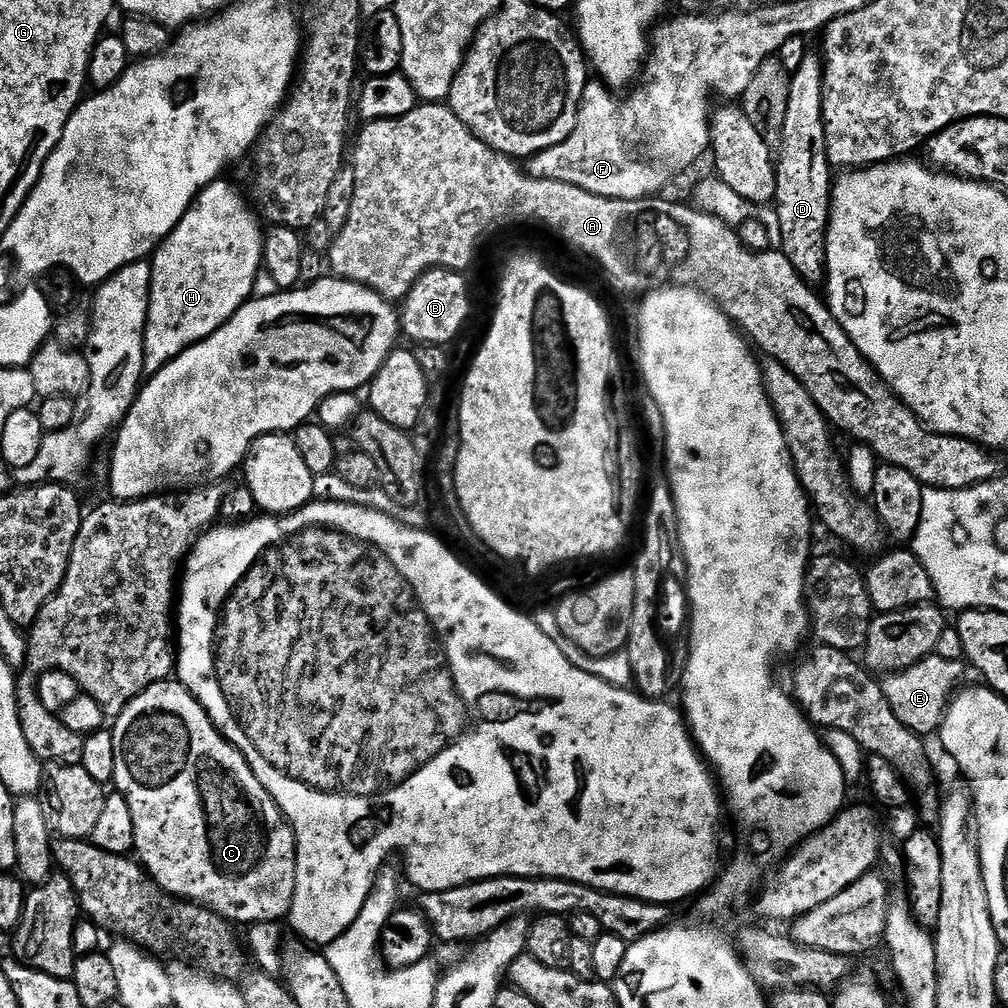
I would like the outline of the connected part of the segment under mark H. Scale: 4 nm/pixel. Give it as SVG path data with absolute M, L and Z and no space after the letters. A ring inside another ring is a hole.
M217 178L200 189L195 200L192 201L187 214L176 223L176 229L165 236L162 243L155 249L156 257L150 260L152 270L152 282L148 286L148 318L144 322L144 366L145 369L152 370L157 366L163 366L168 363L174 356L180 355L187 347L197 344L210 333L216 331L221 324L231 317L239 308L244 305L244 301L253 295L256 284L256 274L262 268L262 255L264 252L264 236L262 228L256 225L257 217L254 215L253 209L244 205L244 200L224 181L224 178Z

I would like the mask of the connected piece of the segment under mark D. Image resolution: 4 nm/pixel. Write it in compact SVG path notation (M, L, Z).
M808 54L800 66L790 76L788 86L788 105L782 117L784 129L780 132L780 153L774 156L776 173L776 228L780 231L779 251L790 262L800 279L808 286L816 286L826 276L826 233L830 211L830 188L824 185L824 176L819 172L816 161L816 144L824 139L824 116L821 115L822 98L826 85L823 81L822 60L819 55Z

